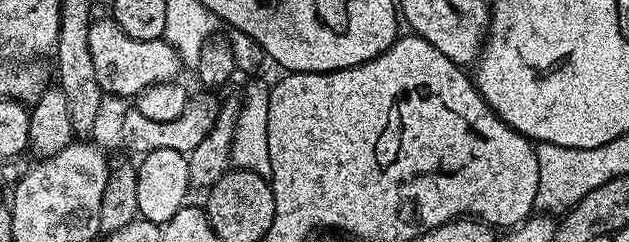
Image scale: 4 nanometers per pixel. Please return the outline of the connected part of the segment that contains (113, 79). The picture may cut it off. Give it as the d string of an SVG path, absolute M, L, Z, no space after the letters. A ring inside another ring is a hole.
M111 17L93 18L90 29L90 57L94 57L94 74L98 76L98 85L105 96L141 95L159 83L170 83L181 78L180 63L182 56L163 38L154 41L138 41L117 25Z

